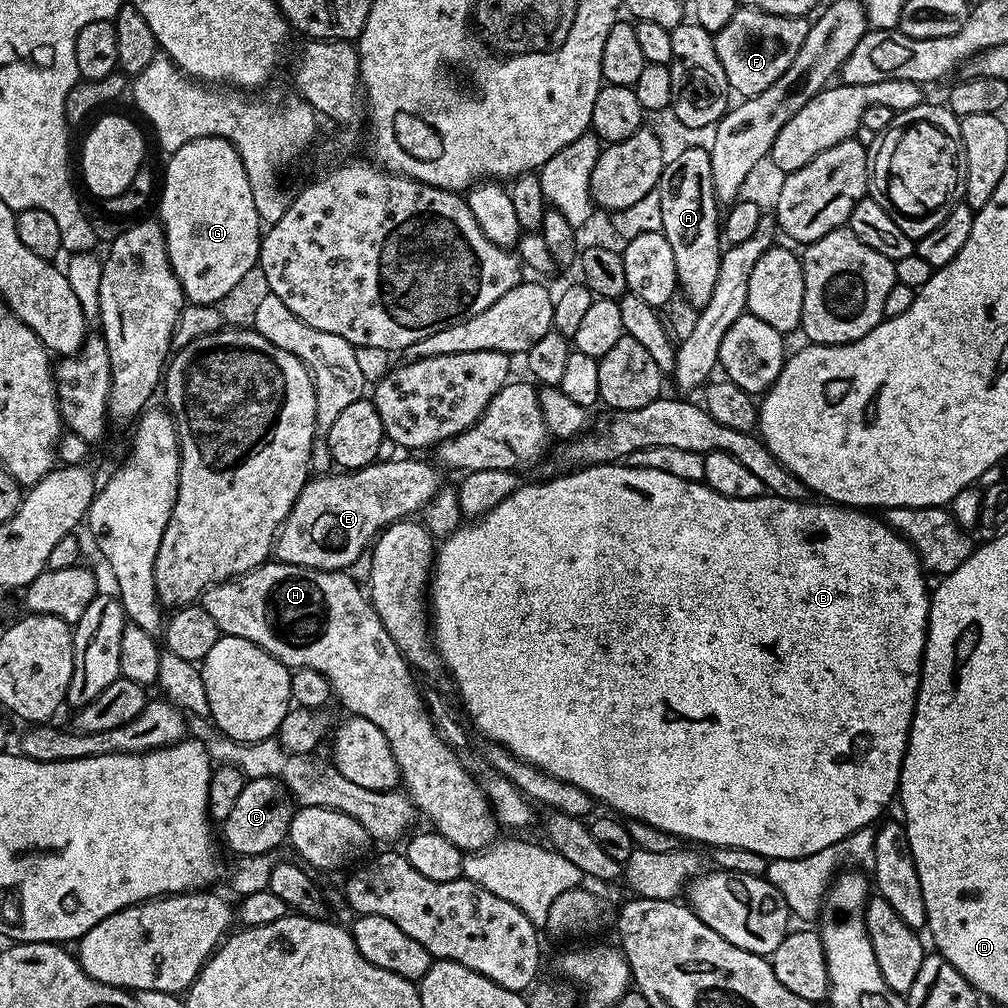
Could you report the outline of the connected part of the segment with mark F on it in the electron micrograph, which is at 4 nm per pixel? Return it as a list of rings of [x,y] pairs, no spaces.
[[[737,7],[734,18],[714,33],[718,62],[722,62],[722,70],[726,70],[729,89],[733,93],[741,92],[739,95],[747,98],[774,86],[774,82],[790,70],[790,62],[794,62],[798,50],[802,50],[809,23],[807,15],[783,16],[763,12],[761,8]]]

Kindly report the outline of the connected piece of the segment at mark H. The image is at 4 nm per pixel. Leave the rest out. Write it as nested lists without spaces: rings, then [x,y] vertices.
[[[265,562],[246,574],[233,576],[206,589],[202,606],[206,614],[218,622],[218,630],[223,635],[254,642],[254,646],[269,652],[289,670],[318,670],[318,674],[330,682],[335,699],[340,699],[345,713],[370,718],[370,722],[386,734],[386,742],[390,742],[390,754],[394,754],[394,762],[398,762],[403,791],[419,809],[419,815],[424,820],[428,819],[432,823],[429,825],[443,834],[454,847],[465,853],[478,852],[497,839],[498,825],[488,795],[480,787],[479,779],[464,769],[463,762],[456,757],[459,756],[457,749],[451,748],[436,729],[425,697],[420,697],[416,689],[413,669],[398,646],[394,646],[394,638],[386,634],[386,626],[382,626],[382,618],[378,618],[365,589],[351,574],[344,570],[328,571],[304,565]]]

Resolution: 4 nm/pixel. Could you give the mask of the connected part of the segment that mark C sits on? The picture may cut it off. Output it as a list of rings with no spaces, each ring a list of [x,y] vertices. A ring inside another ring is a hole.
[[[270,777],[249,779],[242,794],[238,794],[234,810],[230,810],[230,818],[222,821],[224,840],[229,850],[237,852],[240,858],[263,852],[275,853],[276,847],[288,840],[288,827],[293,813],[294,800],[280,781]]]

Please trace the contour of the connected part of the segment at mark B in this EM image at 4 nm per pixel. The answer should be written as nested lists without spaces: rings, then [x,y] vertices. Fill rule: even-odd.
[[[613,462],[613,463],[610,463],[610,464],[594,464],[594,465],[591,465],[591,466],[584,466],[584,467],[581,467],[581,468],[580,468],[580,469],[579,469],[579,470],[572,470],[572,473],[570,473],[570,474],[569,474],[569,476],[556,476],[556,477],[554,477],[554,478],[553,478],[553,480],[548,480],[548,481],[546,481],[546,482],[545,482],[545,484],[526,484],[526,482],[524,482],[524,483],[521,483],[521,484],[520,484],[520,485],[519,485],[519,487],[518,487],[518,488],[517,488],[517,490],[516,490],[516,491],[515,491],[515,492],[513,492],[513,493],[512,493],[512,495],[511,495],[511,496],[508,496],[508,497],[506,497],[506,498],[505,498],[505,500],[504,500],[504,501],[502,501],[502,502],[500,502],[500,503],[498,503],[498,504],[497,504],[497,505],[496,505],[496,506],[494,506],[494,508],[493,508],[493,509],[492,509],[492,510],[490,510],[490,511],[489,511],[489,512],[488,512],[488,513],[486,513],[486,514],[485,514],[485,515],[484,515],[484,516],[483,516],[483,517],[482,517],[482,518],[476,518],[476,519],[473,519],[473,520],[472,520],[472,521],[471,521],[471,522],[464,522],[464,523],[461,523],[461,524],[460,524],[460,526],[459,526],[459,528],[458,528],[458,529],[457,529],[457,530],[456,530],[456,531],[454,531],[454,532],[452,532],[452,533],[450,533],[450,534],[449,534],[449,535],[448,535],[448,536],[447,536],[447,537],[446,537],[446,539],[445,539],[445,540],[444,540],[444,541],[443,541],[443,543],[441,543],[441,544],[440,544],[440,545],[439,545],[439,548],[438,548],[438,551],[437,551],[437,552],[436,552],[436,553],[435,553],[435,556],[434,556],[434,567],[433,567],[433,569],[432,569],[432,575],[431,575],[431,577],[430,577],[430,628],[431,628],[431,631],[432,631],[432,632],[433,632],[433,633],[434,633],[434,647],[435,647],[435,649],[436,649],[436,651],[437,651],[437,653],[438,653],[438,655],[439,655],[439,657],[440,657],[440,662],[441,662],[441,665],[443,665],[443,667],[444,667],[444,668],[445,668],[445,669],[446,669],[446,672],[447,672],[447,668],[448,668],[448,672],[449,672],[449,674],[450,674],[450,675],[452,675],[452,680],[453,680],[453,682],[454,682],[454,683],[456,683],[456,692],[457,692],[457,694],[458,694],[458,695],[460,695],[460,700],[461,700],[461,702],[462,702],[462,703],[464,703],[464,708],[465,708],[465,710],[466,710],[466,711],[468,711],[468,716],[469,716],[469,718],[470,718],[470,719],[472,719],[472,724],[473,724],[473,726],[474,726],[474,727],[476,727],[476,728],[477,728],[477,730],[478,730],[478,731],[480,731],[480,732],[481,732],[481,734],[482,734],[482,735],[484,735],[484,737],[483,737],[483,739],[484,739],[484,740],[485,740],[485,741],[488,741],[488,742],[491,742],[491,743],[494,743],[494,744],[501,744],[501,746],[502,746],[502,747],[503,747],[503,748],[507,748],[507,749],[508,749],[508,751],[510,751],[510,752],[513,752],[513,754],[514,754],[514,755],[516,755],[516,756],[520,756],[520,757],[521,757],[521,759],[523,759],[523,760],[525,760],[525,761],[526,761],[526,762],[530,762],[530,763],[531,763],[531,764],[533,764],[533,765],[534,765],[534,766],[535,766],[535,767],[536,767],[536,768],[544,768],[544,769],[546,769],[546,771],[548,771],[548,772],[549,772],[549,773],[550,773],[550,774],[554,774],[554,778],[562,778],[562,779],[563,779],[563,780],[565,780],[565,781],[566,781],[566,782],[570,782],[570,783],[571,783],[571,784],[573,784],[573,785],[574,785],[574,786],[578,786],[578,787],[579,787],[579,788],[581,788],[581,789],[582,789],[582,790],[586,790],[586,794],[590,794],[590,795],[591,795],[591,796],[592,796],[592,798],[593,798],[593,801],[596,801],[596,802],[599,802],[599,803],[600,803],[600,800],[601,800],[601,802],[602,802],[602,803],[604,803],[604,804],[609,804],[609,806],[610,806],[610,807],[612,807],[612,808],[613,808],[613,809],[612,809],[612,808],[609,808],[609,809],[611,809],[611,811],[612,811],[612,812],[613,812],[613,813],[616,813],[616,814],[619,814],[619,815],[620,815],[620,816],[621,816],[621,817],[624,817],[624,816],[629,816],[629,818],[628,818],[628,817],[624,817],[624,818],[627,818],[627,819],[628,819],[628,820],[629,820],[629,821],[632,821],[632,820],[641,820],[641,822],[642,822],[642,823],[644,823],[644,824],[649,824],[649,826],[650,826],[650,827],[652,827],[652,828],[657,828],[657,830],[658,830],[658,831],[660,831],[660,832],[669,832],[669,834],[670,834],[670,835],[672,835],[672,836],[681,836],[681,838],[682,838],[682,839],[684,839],[684,840],[697,840],[697,842],[698,842],[698,843],[700,843],[700,844],[717,844],[717,846],[718,846],[718,847],[720,847],[720,848],[741,848],[741,850],[742,850],[742,851],[744,851],[744,852],[753,852],[753,854],[754,854],[754,855],[756,855],[756,856],[764,856],[764,857],[763,857],[763,858],[767,858],[767,859],[768,859],[768,860],[789,860],[789,859],[790,859],[790,858],[802,858],[802,857],[803,857],[803,856],[809,856],[809,855],[810,855],[810,854],[818,854],[818,850],[826,850],[826,846],[834,846],[834,845],[835,845],[835,844],[837,844],[837,842],[839,842],[839,840],[844,840],[844,839],[845,839],[845,838],[847,838],[847,837],[848,837],[848,836],[849,836],[849,835],[850,835],[850,834],[854,834],[854,833],[855,833],[855,832],[856,832],[856,831],[857,831],[857,830],[859,830],[859,829],[860,829],[860,828],[866,828],[866,827],[869,827],[869,826],[872,826],[872,825],[875,825],[875,824],[876,824],[876,823],[877,823],[877,822],[876,822],[876,821],[875,821],[875,820],[876,820],[876,819],[878,819],[878,818],[879,818],[879,816],[880,816],[880,815],[882,815],[882,814],[883,814],[883,812],[884,812],[884,807],[886,807],[886,806],[887,806],[887,804],[888,804],[888,803],[890,803],[890,802],[891,802],[891,800],[892,800],[892,803],[893,803],[893,800],[894,800],[894,797],[895,797],[895,796],[896,796],[896,795],[897,795],[897,792],[898,792],[898,789],[899,789],[899,786],[900,786],[900,771],[901,771],[901,770],[902,770],[902,762],[903,762],[903,761],[904,761],[904,751],[905,751],[905,750],[906,750],[906,746],[907,746],[907,745],[908,745],[908,731],[909,731],[909,730],[910,730],[910,726],[911,726],[911,725],[912,725],[912,711],[914,711],[914,710],[915,710],[915,708],[916,708],[916,691],[918,691],[918,689],[920,689],[920,665],[921,665],[921,664],[923,664],[923,663],[924,663],[924,643],[925,643],[925,642],[926,642],[926,638],[927,638],[927,637],[928,637],[928,601],[929,601],[929,597],[928,597],[928,596],[927,596],[927,595],[926,595],[926,588],[925,588],[925,592],[924,592],[924,579],[926,579],[926,576],[925,576],[925,573],[924,573],[924,572],[923,572],[923,571],[922,571],[922,569],[921,569],[921,567],[920,567],[920,559],[918,559],[918,557],[916,557],[916,551],[914,551],[914,550],[913,550],[913,549],[912,549],[912,547],[910,547],[910,545],[908,545],[908,542],[907,542],[907,540],[905,540],[905,539],[904,539],[904,537],[903,537],[903,536],[901,536],[901,535],[900,535],[900,533],[899,533],[899,532],[895,532],[895,530],[894,530],[894,529],[893,529],[893,528],[892,528],[892,527],[891,527],[891,526],[889,526],[889,524],[886,524],[886,523],[884,523],[884,521],[883,521],[883,519],[881,519],[881,517],[880,517],[880,516],[879,516],[879,515],[876,515],[876,514],[869,514],[869,513],[868,513],[868,512],[867,512],[867,511],[864,511],[864,510],[857,510],[857,509],[855,509],[855,508],[849,508],[849,507],[847,507],[847,506],[841,506],[841,505],[839,505],[839,504],[833,504],[833,503],[831,503],[831,502],[816,502],[816,503],[820,503],[820,504],[812,504],[812,503],[813,503],[813,502],[809,502],[809,501],[808,501],[808,500],[787,500],[787,499],[786,499],[786,498],[778,498],[778,497],[777,497],[777,496],[774,496],[774,495],[771,495],[771,494],[765,494],[765,495],[763,495],[763,496],[759,496],[759,497],[758,497],[758,498],[750,498],[750,499],[749,499],[749,500],[747,500],[747,499],[746,499],[746,498],[726,498],[726,497],[725,497],[725,496],[723,496],[723,495],[722,495],[722,494],[718,494],[718,493],[717,493],[717,492],[715,492],[715,490],[713,490],[713,489],[712,489],[712,488],[710,488],[710,487],[708,487],[708,485],[707,485],[707,484],[705,484],[705,483],[703,483],[703,482],[697,482],[697,481],[695,481],[695,480],[683,480],[683,479],[682,479],[682,478],[674,478],[674,474],[666,474],[666,473],[665,473],[665,472],[663,472],[663,471],[662,471],[662,470],[646,470],[646,469],[645,469],[645,468],[631,468],[631,467],[630,467],[630,466],[629,466],[629,465],[628,465],[628,463],[627,463],[627,462]]]

